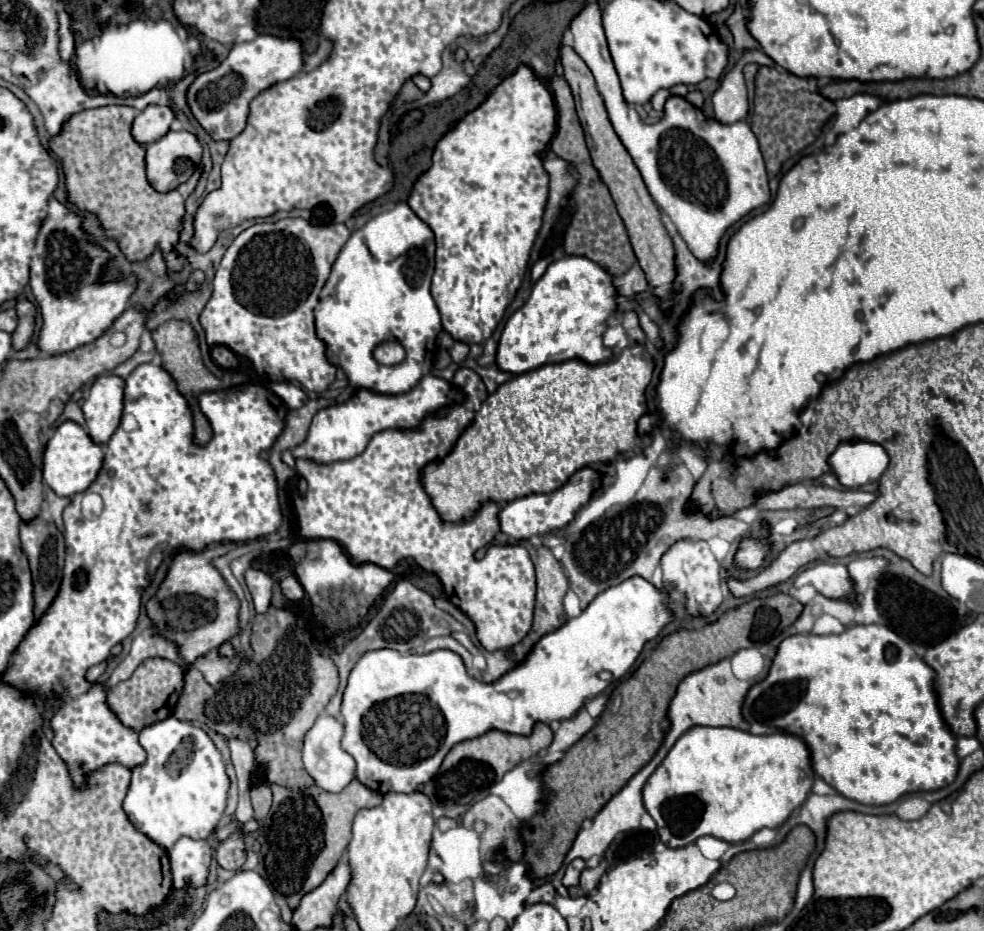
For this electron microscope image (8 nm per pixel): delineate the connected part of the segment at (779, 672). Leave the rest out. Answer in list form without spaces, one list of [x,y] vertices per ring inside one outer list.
[[[854,625],[854,627],[848,627],[840,635],[824,635],[824,637],[812,635],[812,633],[810,635],[792,635],[780,643],[768,677],[750,689],[750,693],[744,701],[742,713],[748,723],[754,723],[754,721],[766,723],[772,727],[780,727],[786,733],[802,737],[810,747],[812,765],[814,765],[816,775],[822,777],[828,785],[832,785],[840,795],[854,799],[858,803],[864,803],[864,805],[888,805],[906,793],[936,791],[936,789],[950,785],[956,779],[958,765],[960,765],[960,759],[956,755],[956,737],[942,717],[942,711],[938,705],[938,695],[934,691],[934,677],[936,677],[934,669],[928,667],[914,653],[912,645],[908,641],[904,641],[900,635],[896,635],[894,631],[890,631],[886,625]]]

